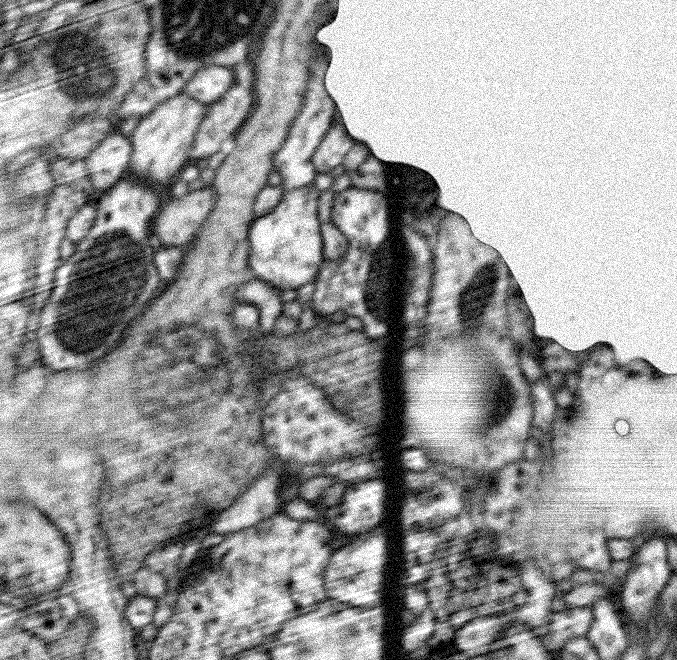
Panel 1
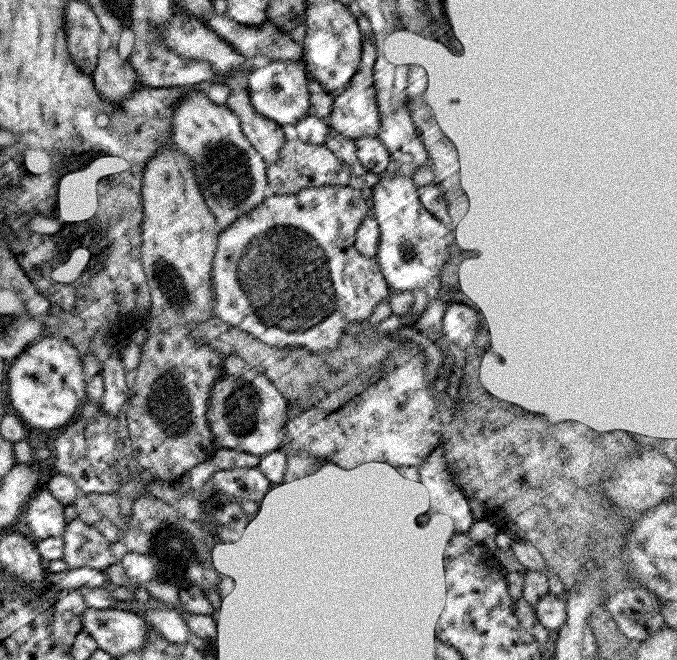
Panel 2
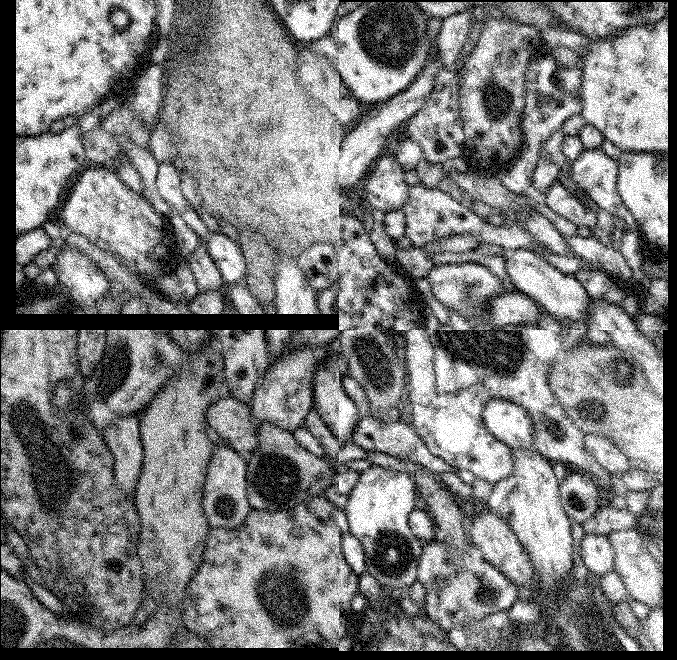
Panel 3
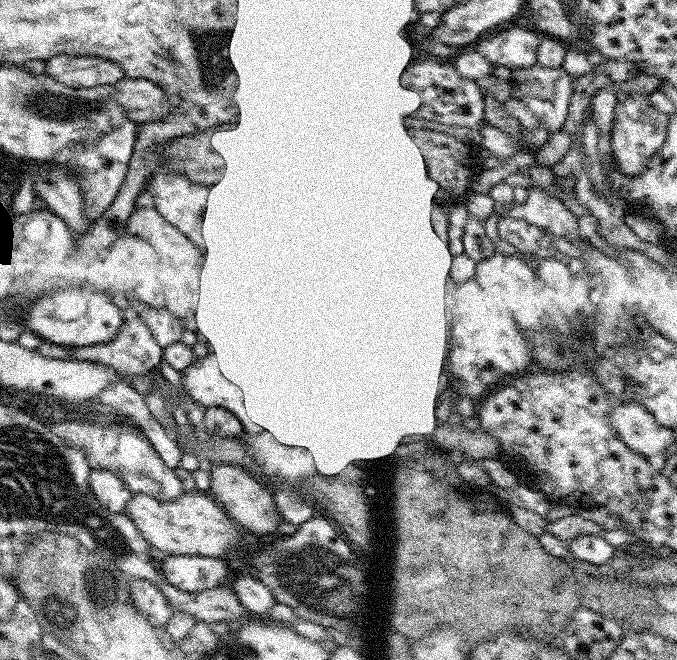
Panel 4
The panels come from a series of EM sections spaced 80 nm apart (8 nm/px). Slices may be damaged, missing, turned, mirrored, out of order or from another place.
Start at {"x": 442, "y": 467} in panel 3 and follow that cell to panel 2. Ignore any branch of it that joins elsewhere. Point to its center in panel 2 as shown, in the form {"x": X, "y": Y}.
{"x": 355, "y": 115}

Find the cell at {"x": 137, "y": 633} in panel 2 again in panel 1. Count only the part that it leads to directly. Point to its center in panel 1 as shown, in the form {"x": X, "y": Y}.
{"x": 574, "y": 622}

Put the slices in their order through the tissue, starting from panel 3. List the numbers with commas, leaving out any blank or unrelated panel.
3, 4, 2, 1

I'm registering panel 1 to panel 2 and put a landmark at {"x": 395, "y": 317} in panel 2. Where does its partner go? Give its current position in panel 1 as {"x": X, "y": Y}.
{"x": 306, "y": 316}

